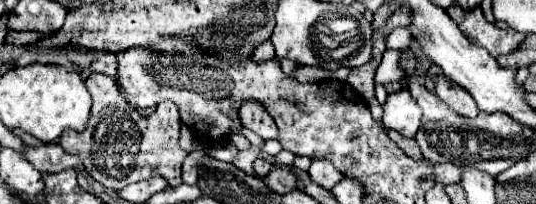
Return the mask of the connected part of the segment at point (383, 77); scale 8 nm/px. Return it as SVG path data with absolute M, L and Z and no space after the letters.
M398 49L384 51L382 63L376 69L374 83L384 85L384 83L390 83L390 81L404 81L408 73L400 67L400 61L402 61L402 51L398 51Z

